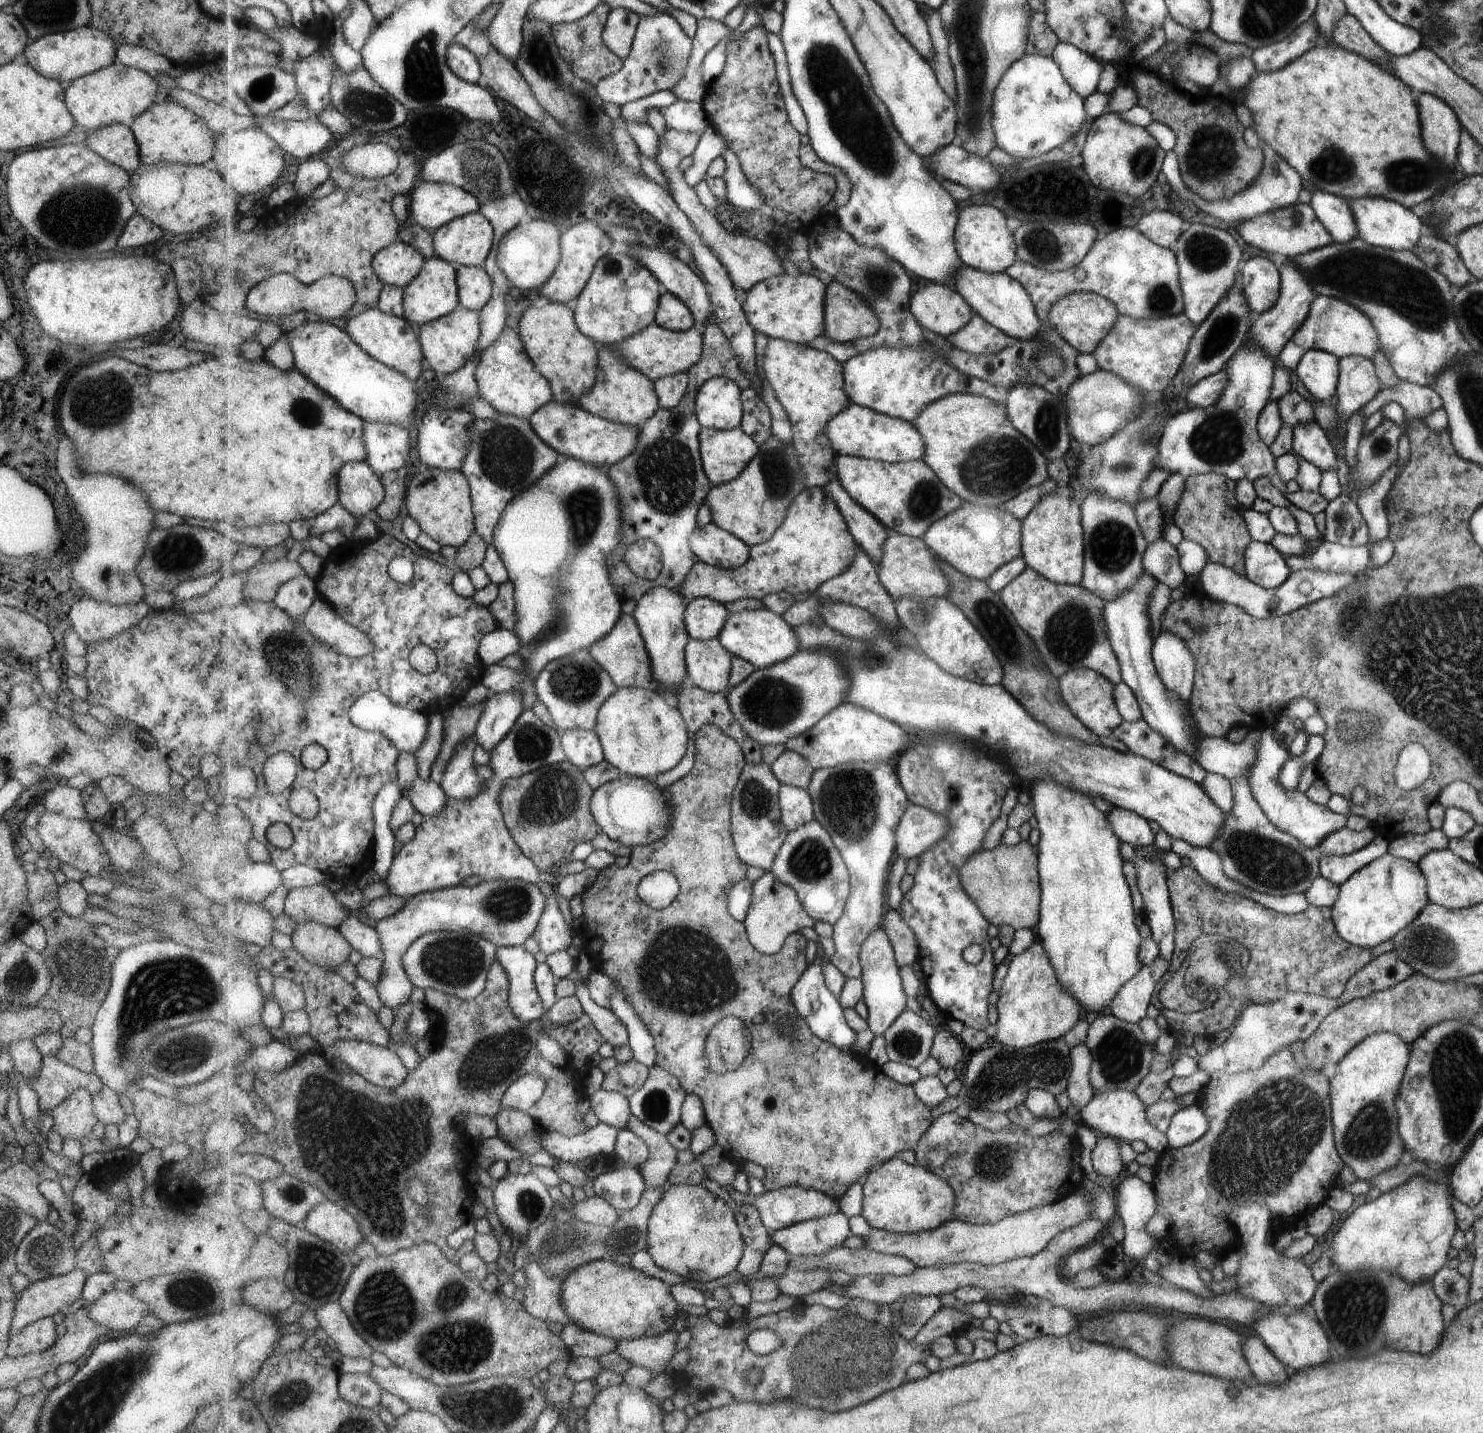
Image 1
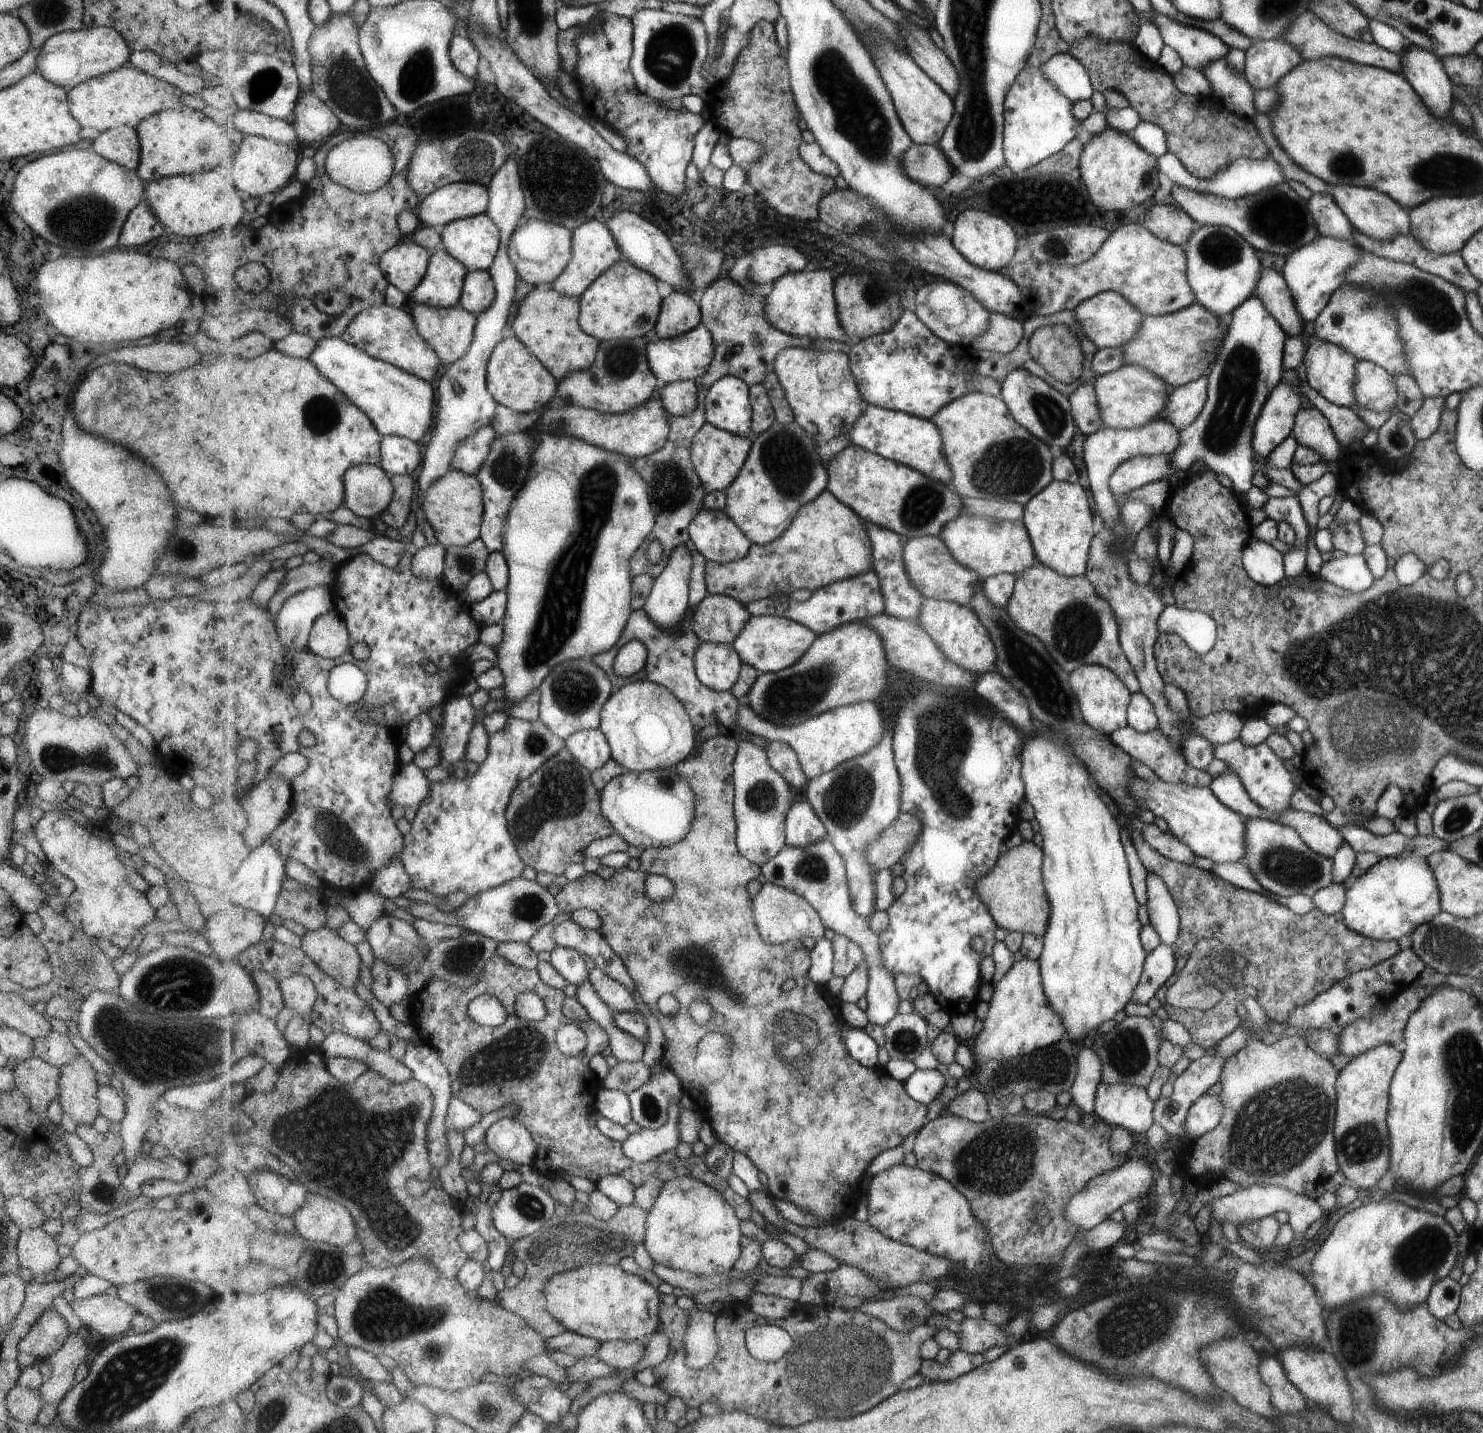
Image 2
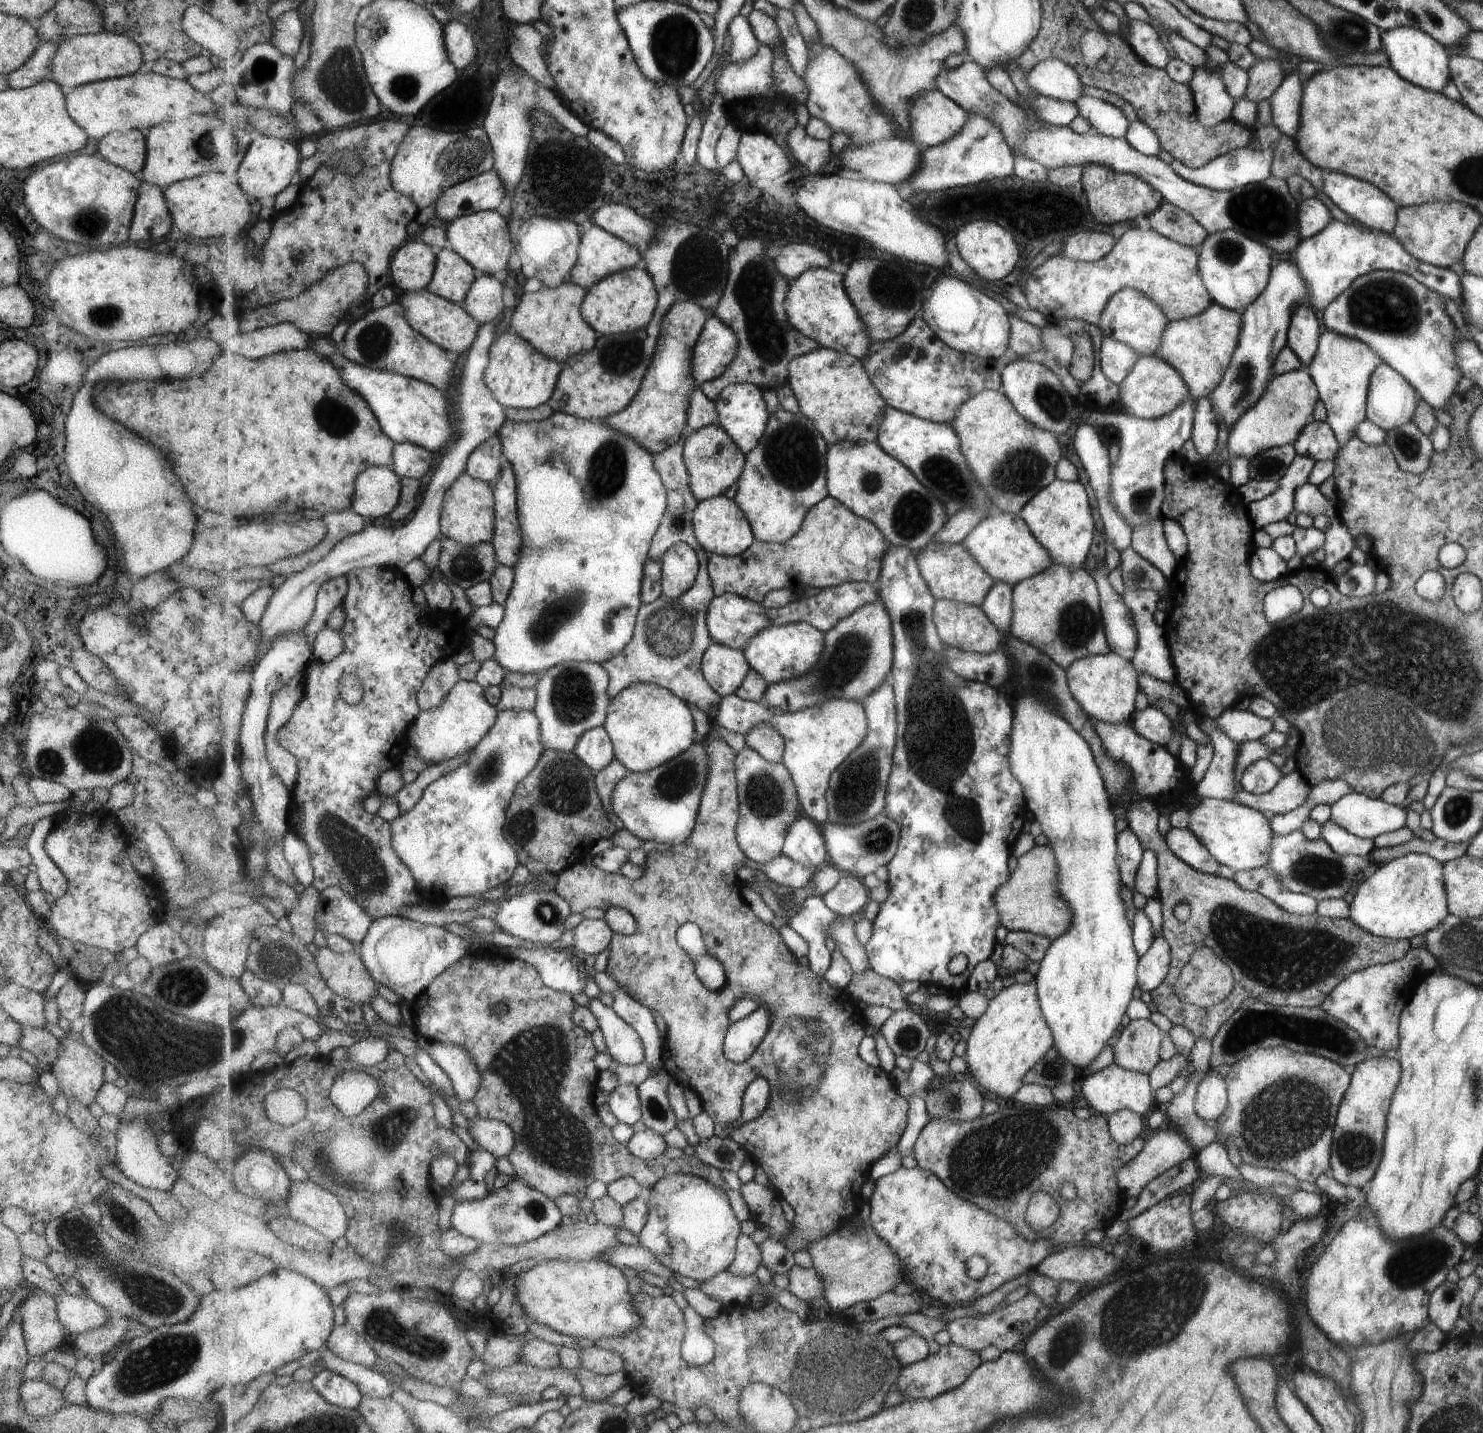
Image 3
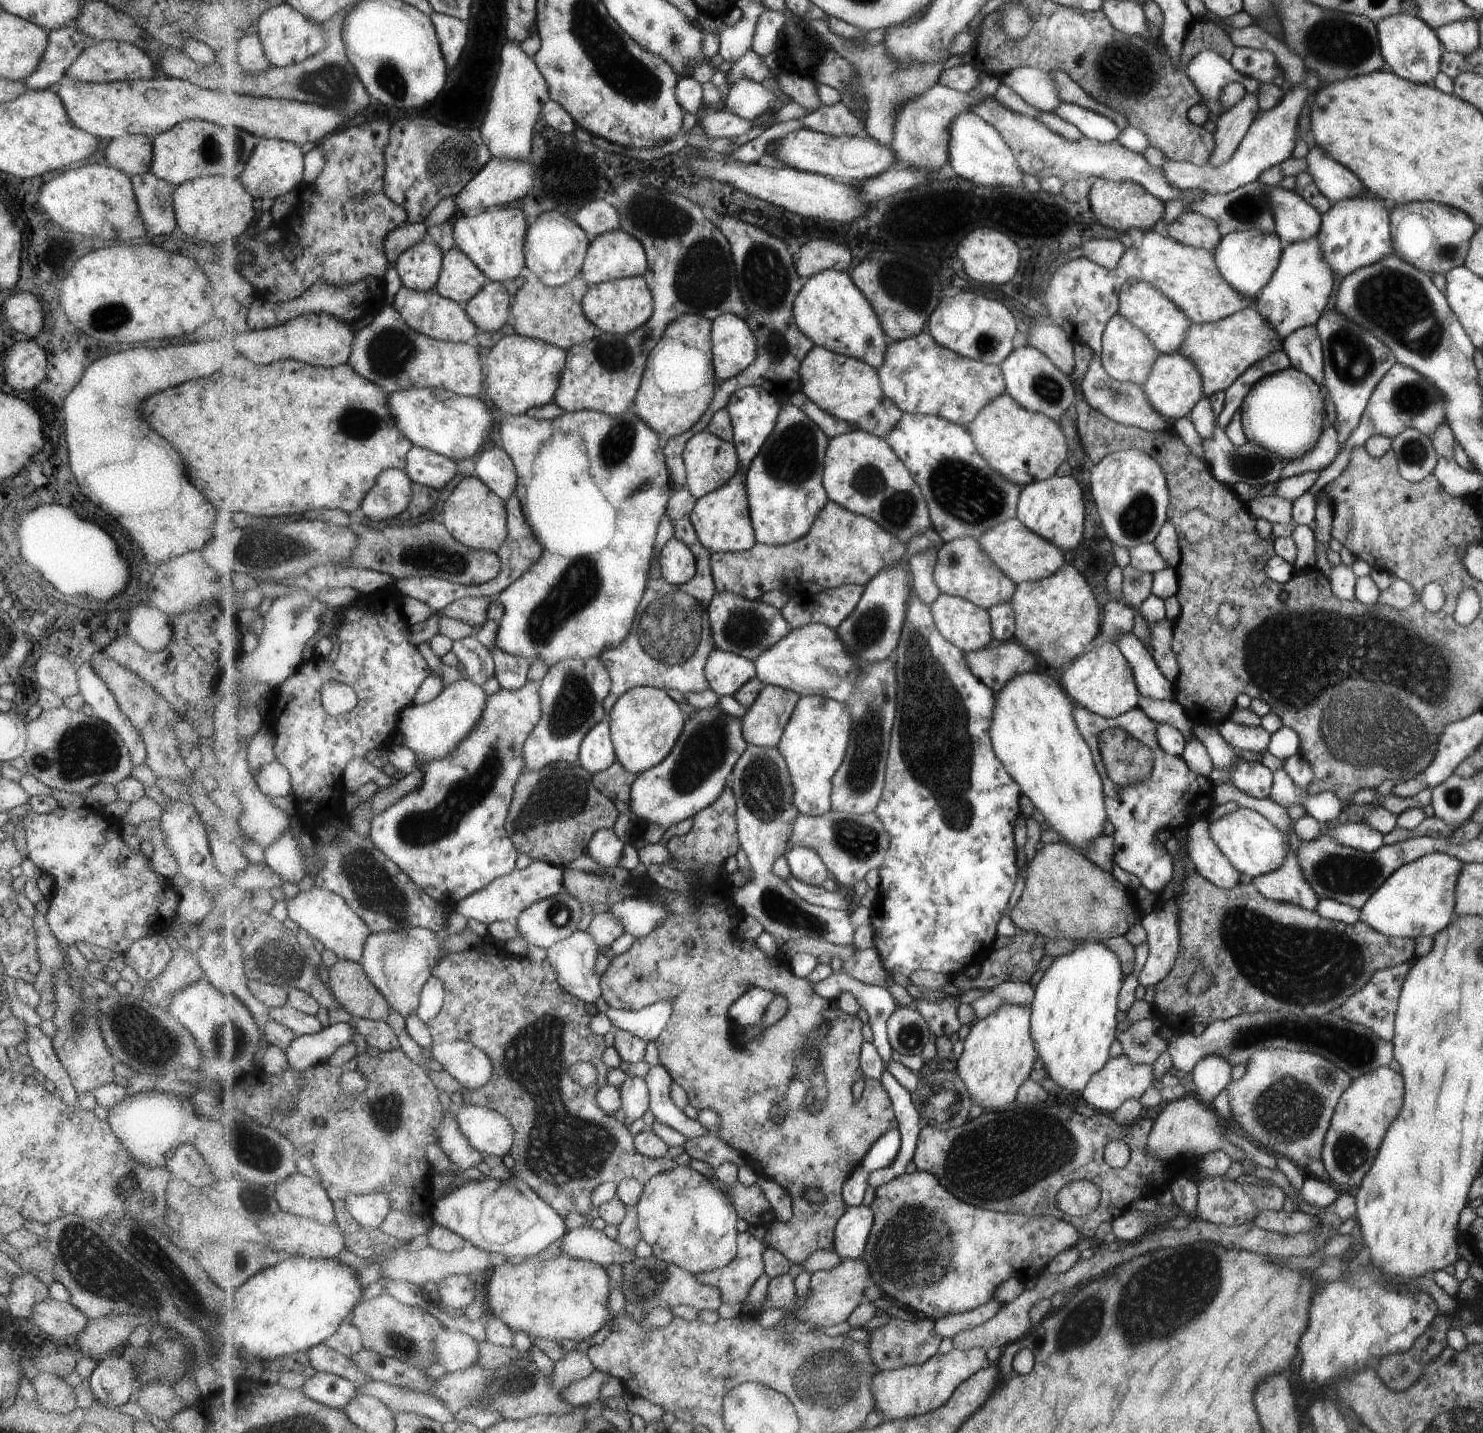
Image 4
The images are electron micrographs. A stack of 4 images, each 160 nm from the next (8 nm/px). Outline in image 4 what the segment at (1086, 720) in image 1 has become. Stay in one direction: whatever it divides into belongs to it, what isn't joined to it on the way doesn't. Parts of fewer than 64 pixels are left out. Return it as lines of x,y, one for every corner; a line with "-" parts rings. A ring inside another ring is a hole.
1101,639
1091,650
1075,657
1071,666
1061,674
1060,680
1063,690
1070,694
1076,705
1086,707
1106,719
1115,718
1133,709
1140,697
1130,663
1115,642
1106,639

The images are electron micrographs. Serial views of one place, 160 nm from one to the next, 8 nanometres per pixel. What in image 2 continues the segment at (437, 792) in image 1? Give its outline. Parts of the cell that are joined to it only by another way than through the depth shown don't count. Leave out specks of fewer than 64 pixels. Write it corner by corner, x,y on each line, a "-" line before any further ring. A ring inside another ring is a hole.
414,763
402,765
397,776
392,778
389,791
389,800
393,804
419,808
420,802
428,797
429,781

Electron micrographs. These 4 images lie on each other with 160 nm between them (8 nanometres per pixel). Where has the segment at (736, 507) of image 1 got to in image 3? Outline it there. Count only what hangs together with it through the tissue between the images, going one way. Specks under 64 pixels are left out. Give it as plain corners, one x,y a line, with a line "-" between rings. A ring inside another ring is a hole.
779,407
770,416
762,441
747,455
735,498
747,515
756,540
785,544
802,529
810,510
830,495
829,446
815,423
803,413

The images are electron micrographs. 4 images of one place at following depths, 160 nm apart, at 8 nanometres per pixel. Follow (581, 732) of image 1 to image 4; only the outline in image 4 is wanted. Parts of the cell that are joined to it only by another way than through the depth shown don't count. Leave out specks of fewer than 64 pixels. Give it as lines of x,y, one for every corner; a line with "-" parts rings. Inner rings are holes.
605,718
598,725
595,725
583,740
579,764
594,775
609,768
617,760
610,720

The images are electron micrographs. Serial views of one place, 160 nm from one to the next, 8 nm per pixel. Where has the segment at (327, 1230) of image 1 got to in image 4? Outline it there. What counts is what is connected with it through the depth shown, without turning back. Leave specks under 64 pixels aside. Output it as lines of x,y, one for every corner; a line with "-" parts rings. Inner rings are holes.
301,1173
292,1174
276,1185
276,1199
280,1210
333,1225
337,1214
330,1193
320,1180
311,1179

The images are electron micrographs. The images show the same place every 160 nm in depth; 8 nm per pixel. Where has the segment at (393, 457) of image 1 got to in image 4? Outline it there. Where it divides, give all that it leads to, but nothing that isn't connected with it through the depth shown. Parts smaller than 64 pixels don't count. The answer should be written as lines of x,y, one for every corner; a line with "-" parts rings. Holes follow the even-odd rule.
415,447
408,454
405,470
415,483
441,490
457,476
457,468
455,459
431,449

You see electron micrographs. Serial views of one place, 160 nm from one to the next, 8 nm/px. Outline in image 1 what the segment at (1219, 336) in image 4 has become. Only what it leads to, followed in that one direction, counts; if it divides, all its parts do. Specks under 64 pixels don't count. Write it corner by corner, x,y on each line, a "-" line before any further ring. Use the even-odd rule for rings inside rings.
1183,312
1154,319
1134,319
1119,315
1113,328
1095,347
1093,354
1099,370
1119,375
1143,393
1161,394
1181,368
1195,329
1197,326

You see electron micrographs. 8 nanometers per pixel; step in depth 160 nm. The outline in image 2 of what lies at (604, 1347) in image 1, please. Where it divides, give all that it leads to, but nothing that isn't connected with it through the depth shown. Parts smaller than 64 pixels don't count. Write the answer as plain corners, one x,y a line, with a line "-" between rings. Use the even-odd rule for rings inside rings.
569,1329
546,1340
550,1354
559,1351
578,1356
579,1359
595,1356
601,1343
596,1338
577,1334

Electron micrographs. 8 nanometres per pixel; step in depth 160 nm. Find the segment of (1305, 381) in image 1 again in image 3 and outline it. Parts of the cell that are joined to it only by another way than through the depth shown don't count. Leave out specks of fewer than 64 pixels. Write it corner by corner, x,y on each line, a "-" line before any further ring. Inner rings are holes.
1325,329
1318,338
1318,348
1314,354
1314,360
1310,362
1306,370
1316,386
1318,398
1321,399
1326,408
1327,418
1325,421
1337,439
1338,453
1340,448
1354,436
1356,426
1366,418
1366,394
1370,384
1370,376
1381,362
1382,359
1378,357
1378,354
1375,354
1374,350
1370,349
1370,346
1367,346
1367,343
1356,338
1337,334
1329,329

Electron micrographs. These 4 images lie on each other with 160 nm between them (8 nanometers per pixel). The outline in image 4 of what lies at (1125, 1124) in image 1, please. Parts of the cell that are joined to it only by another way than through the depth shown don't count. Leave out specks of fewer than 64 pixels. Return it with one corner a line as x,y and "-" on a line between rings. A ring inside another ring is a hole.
1123,1053
1119,1056
1109,1058
1102,1069
1099,1069
1089,1081
1087,1081
1086,1088
1082,1090
1082,1098
1095,1110
1104,1113
1111,1113
1123,1104
1127,1098
1137,1099
1147,1087
1151,1086
1153,1079
1153,1066
1148,1064
1138,1065
1132,1063
1130,1058
1127,1058

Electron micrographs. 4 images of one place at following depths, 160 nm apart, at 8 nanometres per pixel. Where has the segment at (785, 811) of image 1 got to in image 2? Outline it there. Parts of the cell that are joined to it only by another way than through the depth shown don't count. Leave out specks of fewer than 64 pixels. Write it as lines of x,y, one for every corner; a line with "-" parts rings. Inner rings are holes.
794,802
786,820
787,845
805,848
828,838
826,823
808,802

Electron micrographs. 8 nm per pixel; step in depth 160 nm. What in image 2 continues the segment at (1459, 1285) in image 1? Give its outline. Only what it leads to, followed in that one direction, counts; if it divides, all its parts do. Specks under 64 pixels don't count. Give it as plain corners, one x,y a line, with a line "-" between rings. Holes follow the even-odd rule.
1447,1277
1434,1282
1433,1288
1430,1289
1429,1296
1426,1298
1425,1305
1436,1319
1443,1321
1447,1314
1455,1312
1459,1301
1459,1284

